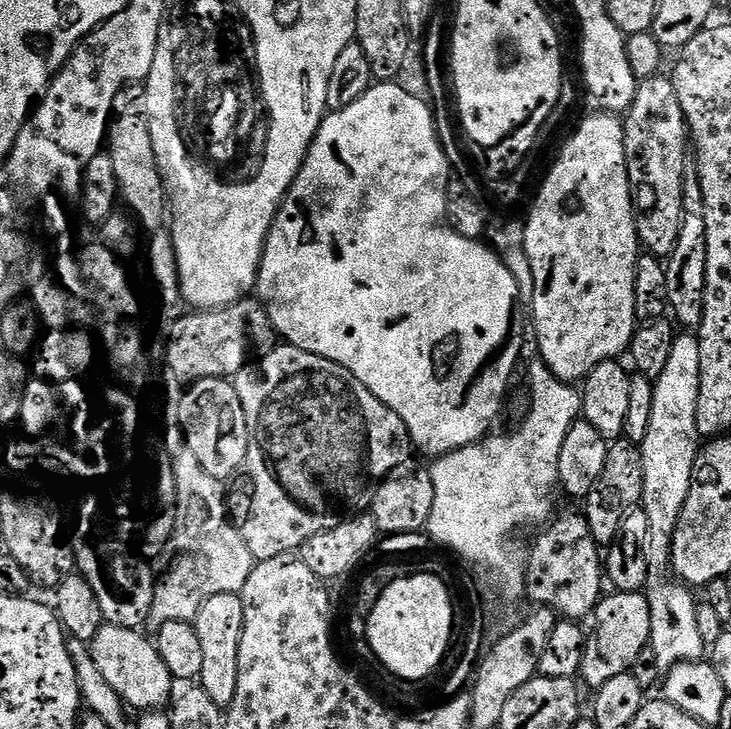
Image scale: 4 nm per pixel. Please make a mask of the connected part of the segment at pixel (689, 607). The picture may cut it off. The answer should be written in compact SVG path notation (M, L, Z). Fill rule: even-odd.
M671 573L661 580L651 581L647 589L646 595L650 606L650 656L652 652L657 666L662 670L669 670L675 664L700 662L705 659L706 645L698 628L698 600L691 594L693 595Z

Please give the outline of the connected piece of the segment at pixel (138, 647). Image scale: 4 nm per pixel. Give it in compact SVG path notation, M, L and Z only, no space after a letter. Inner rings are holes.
M101 623L98 634L94 634L90 641L90 659L94 666L98 666L102 678L106 678L106 682L120 695L129 709L160 710L173 699L174 681L170 670L166 670L166 662L162 662L155 643L149 637L147 640L142 633L143 631L134 628Z

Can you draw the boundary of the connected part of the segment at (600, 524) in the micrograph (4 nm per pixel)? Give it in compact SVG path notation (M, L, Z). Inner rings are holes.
M620 438L609 447L606 454L606 466L598 482L592 487L592 493L586 498L588 504L582 509L582 515L590 526L590 534L597 546L611 546L620 535L620 525L635 508L641 507L644 499L644 467L639 447L631 441Z

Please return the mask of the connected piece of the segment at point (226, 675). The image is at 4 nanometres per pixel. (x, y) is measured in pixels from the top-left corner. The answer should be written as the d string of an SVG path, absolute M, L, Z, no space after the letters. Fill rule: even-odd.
M240 593L214 594L214 598L207 600L197 614L194 627L198 642L202 645L199 687L203 688L206 694L210 694L210 702L214 702L221 710L226 710L234 702L238 686L238 650L244 629L244 603Z

